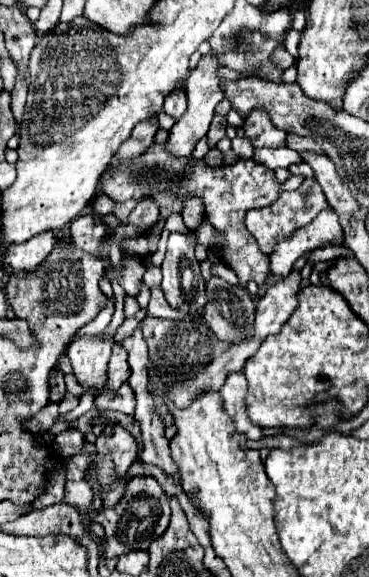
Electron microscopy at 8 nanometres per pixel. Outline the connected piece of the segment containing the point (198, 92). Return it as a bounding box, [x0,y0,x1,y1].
[167,52,225,156]

